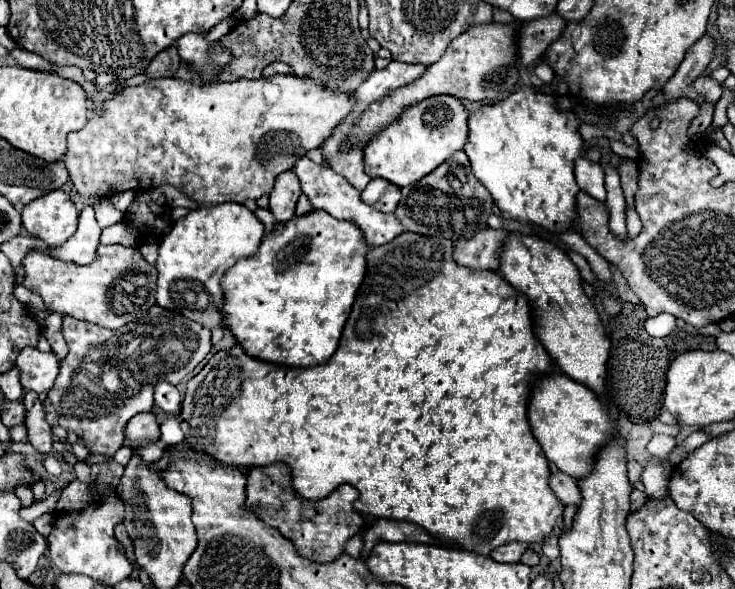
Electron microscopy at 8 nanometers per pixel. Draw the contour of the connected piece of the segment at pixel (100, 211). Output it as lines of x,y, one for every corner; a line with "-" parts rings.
100,198
100,200
94,200
94,210
96,210
96,220
98,224
104,228
104,226
110,226
114,222
120,222
124,220
124,215
126,212
120,212
116,210
108,200

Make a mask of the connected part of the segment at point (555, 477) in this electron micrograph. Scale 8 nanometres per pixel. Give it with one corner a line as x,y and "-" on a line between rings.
554,472
550,476
550,488
554,490
554,494
568,506
568,504
580,504
582,494
580,488
576,484
576,480
564,472

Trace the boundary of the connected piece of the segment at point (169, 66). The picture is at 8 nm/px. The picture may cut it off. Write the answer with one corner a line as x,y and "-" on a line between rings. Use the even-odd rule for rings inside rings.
176,46
166,48
164,52
160,52
146,68
148,78
162,78
162,76
174,76
176,70
180,66
180,56
176,52

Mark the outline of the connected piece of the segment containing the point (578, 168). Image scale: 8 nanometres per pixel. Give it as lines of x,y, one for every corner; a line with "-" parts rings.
578,158
574,166
574,176
578,182
578,188
584,190
594,200
604,202
606,200
606,188
604,188
604,170
600,164
588,162
586,158

